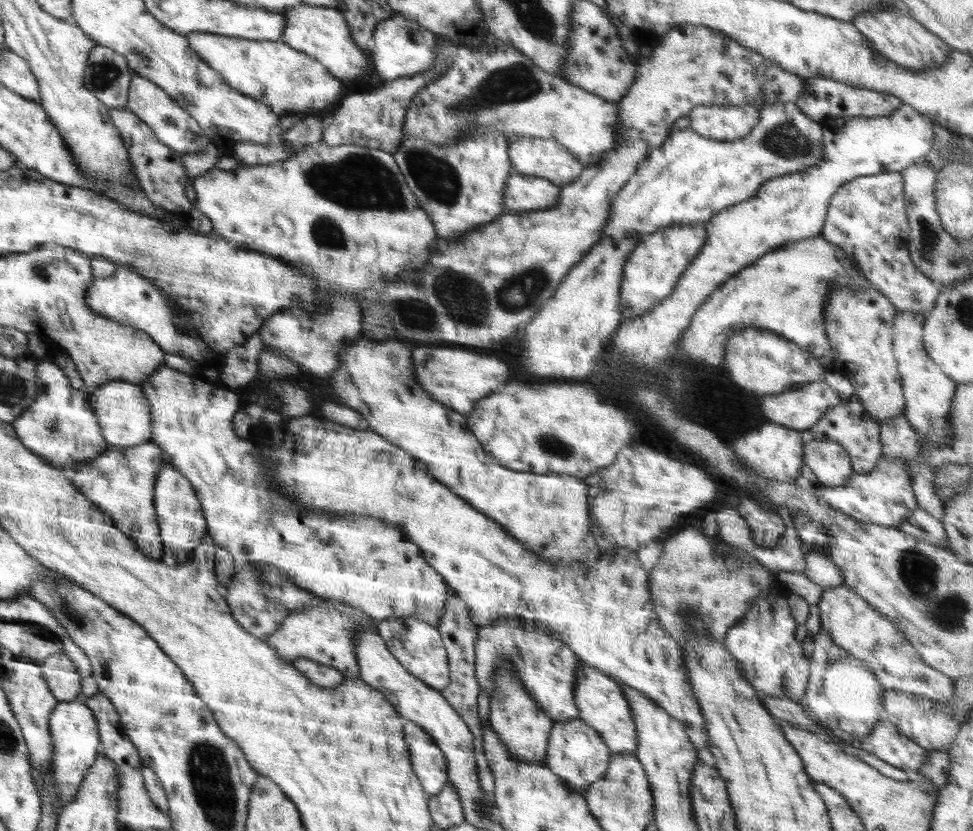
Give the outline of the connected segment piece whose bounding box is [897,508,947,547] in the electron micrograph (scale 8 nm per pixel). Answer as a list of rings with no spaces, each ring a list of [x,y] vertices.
[[[922,508],[913,510],[897,527],[898,530],[934,546],[947,544],[947,534],[941,521]]]

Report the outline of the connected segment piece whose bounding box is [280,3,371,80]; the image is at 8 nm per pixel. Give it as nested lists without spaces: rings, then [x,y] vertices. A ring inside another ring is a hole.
[[[301,5],[281,10],[286,17],[280,41],[302,54],[321,62],[332,76],[339,79],[354,79],[370,70],[368,51],[356,46],[350,34],[350,27],[335,7]]]

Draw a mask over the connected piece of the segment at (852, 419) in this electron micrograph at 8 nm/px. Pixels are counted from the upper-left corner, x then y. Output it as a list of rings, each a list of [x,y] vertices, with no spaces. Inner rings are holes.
[[[851,400],[828,409],[820,421],[808,430],[814,440],[834,441],[844,447],[850,457],[854,474],[869,473],[883,456],[883,446],[879,438],[879,423],[872,420],[871,416],[858,400]]]

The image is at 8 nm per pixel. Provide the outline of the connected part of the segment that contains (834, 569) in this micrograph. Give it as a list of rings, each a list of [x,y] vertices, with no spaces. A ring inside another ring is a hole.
[[[826,553],[806,554],[806,578],[823,589],[833,589],[843,584],[841,570],[828,558]]]

